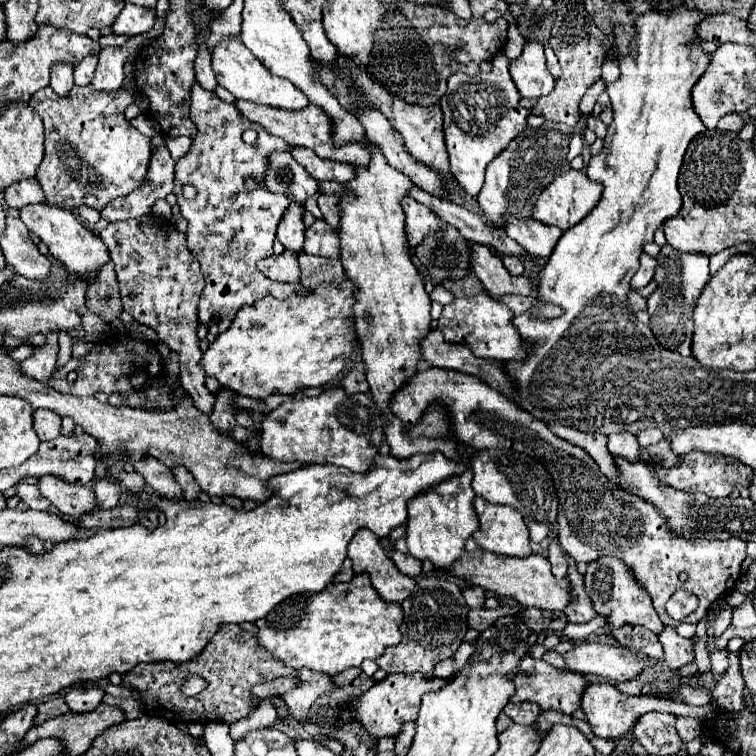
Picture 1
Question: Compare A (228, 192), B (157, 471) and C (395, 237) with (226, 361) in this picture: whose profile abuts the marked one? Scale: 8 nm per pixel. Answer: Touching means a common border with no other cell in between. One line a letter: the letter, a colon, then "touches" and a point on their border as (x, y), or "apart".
A: touches (256, 301)
B: apart
C: touches (352, 307)

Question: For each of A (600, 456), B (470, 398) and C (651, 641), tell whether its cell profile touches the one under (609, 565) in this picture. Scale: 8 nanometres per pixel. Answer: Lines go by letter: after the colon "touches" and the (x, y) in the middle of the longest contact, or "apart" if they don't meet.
A: apart
B: touches (636, 580)
C: touches (635, 625)

